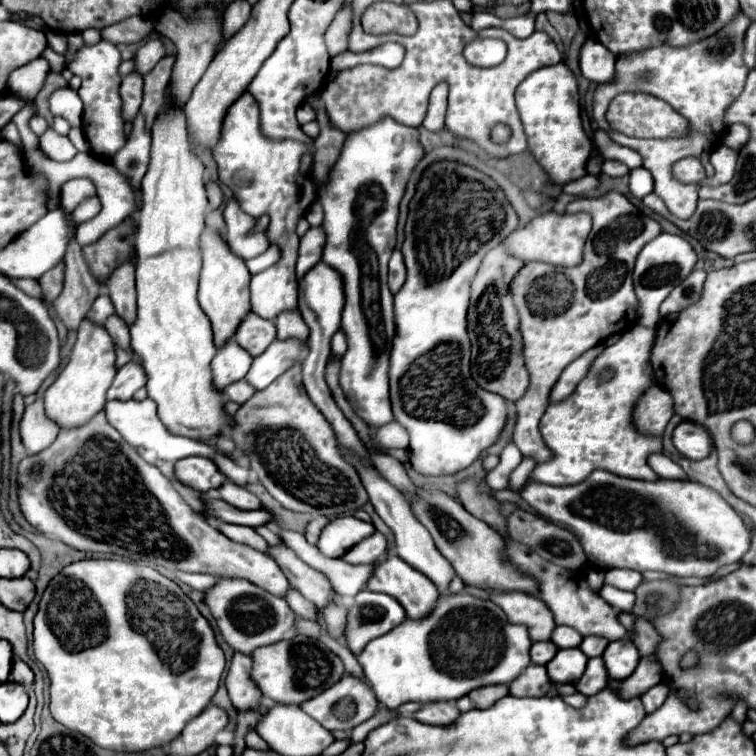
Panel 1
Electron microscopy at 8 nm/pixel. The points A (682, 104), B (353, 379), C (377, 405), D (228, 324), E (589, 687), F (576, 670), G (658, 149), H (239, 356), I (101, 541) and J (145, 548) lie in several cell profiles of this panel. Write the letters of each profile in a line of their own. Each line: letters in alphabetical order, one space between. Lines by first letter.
A G
B C
D
E
F
H
I J

